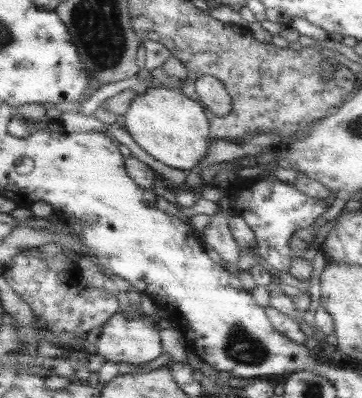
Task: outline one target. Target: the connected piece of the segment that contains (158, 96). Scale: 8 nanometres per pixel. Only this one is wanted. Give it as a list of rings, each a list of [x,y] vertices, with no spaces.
[[[148,87],[131,99],[124,112],[122,126],[133,142],[153,160],[169,168],[188,172],[207,153],[209,124],[204,109],[178,88]]]

